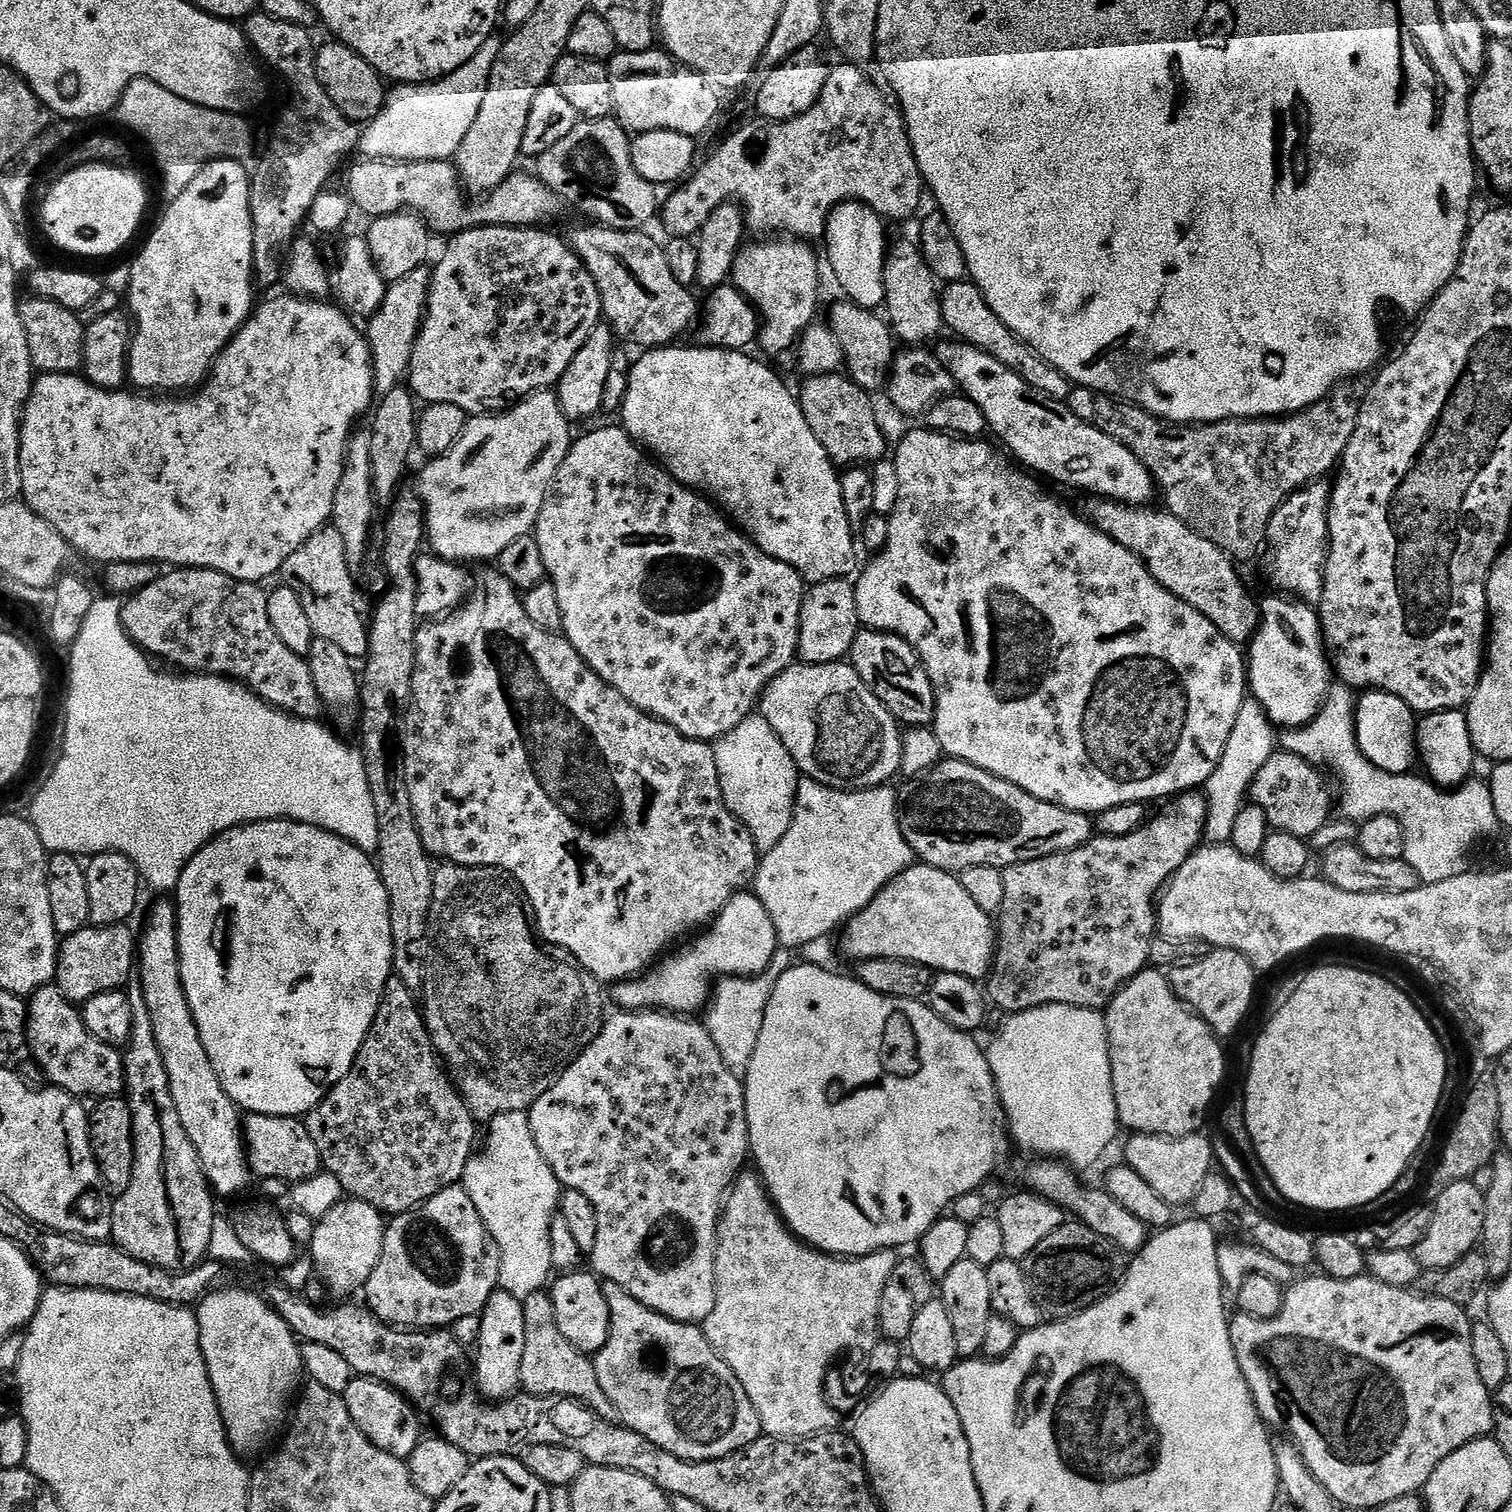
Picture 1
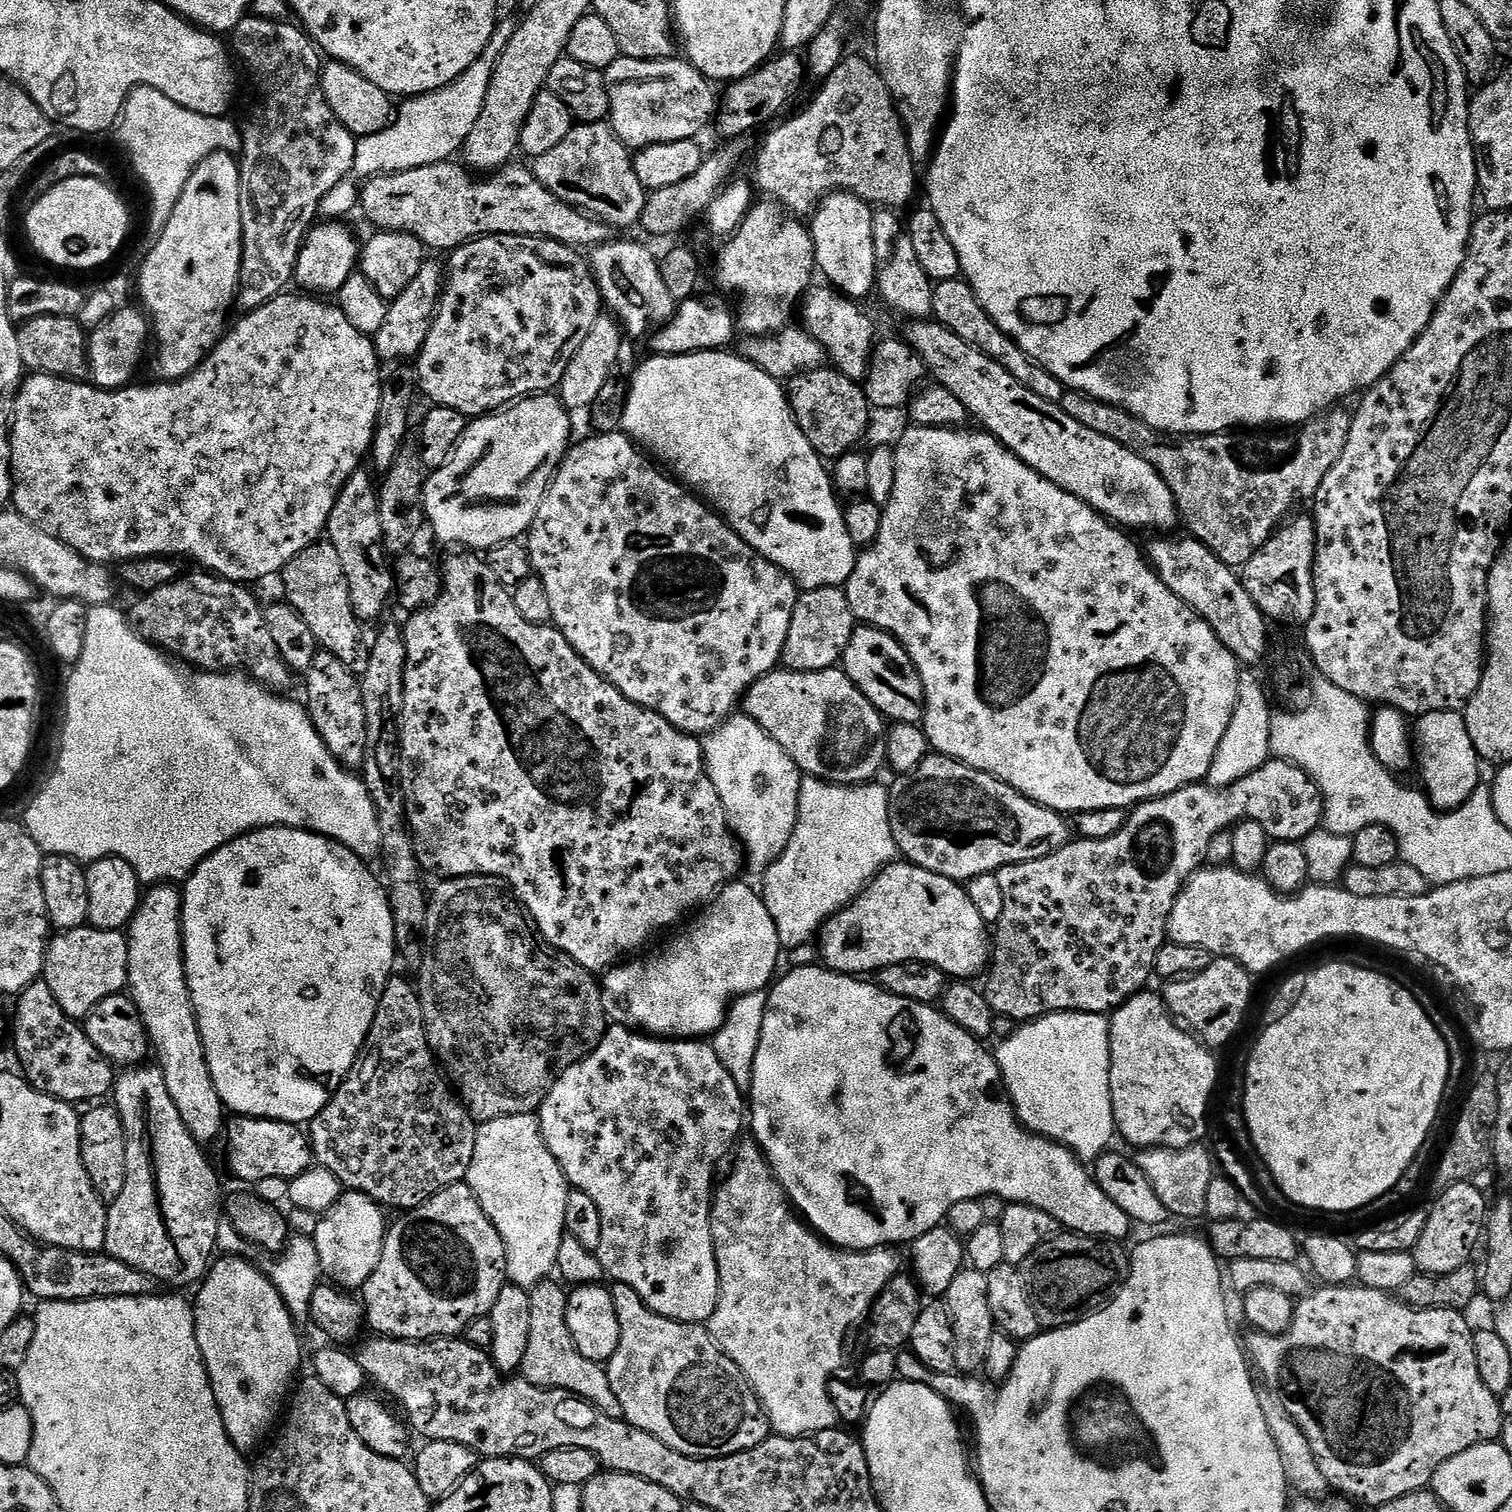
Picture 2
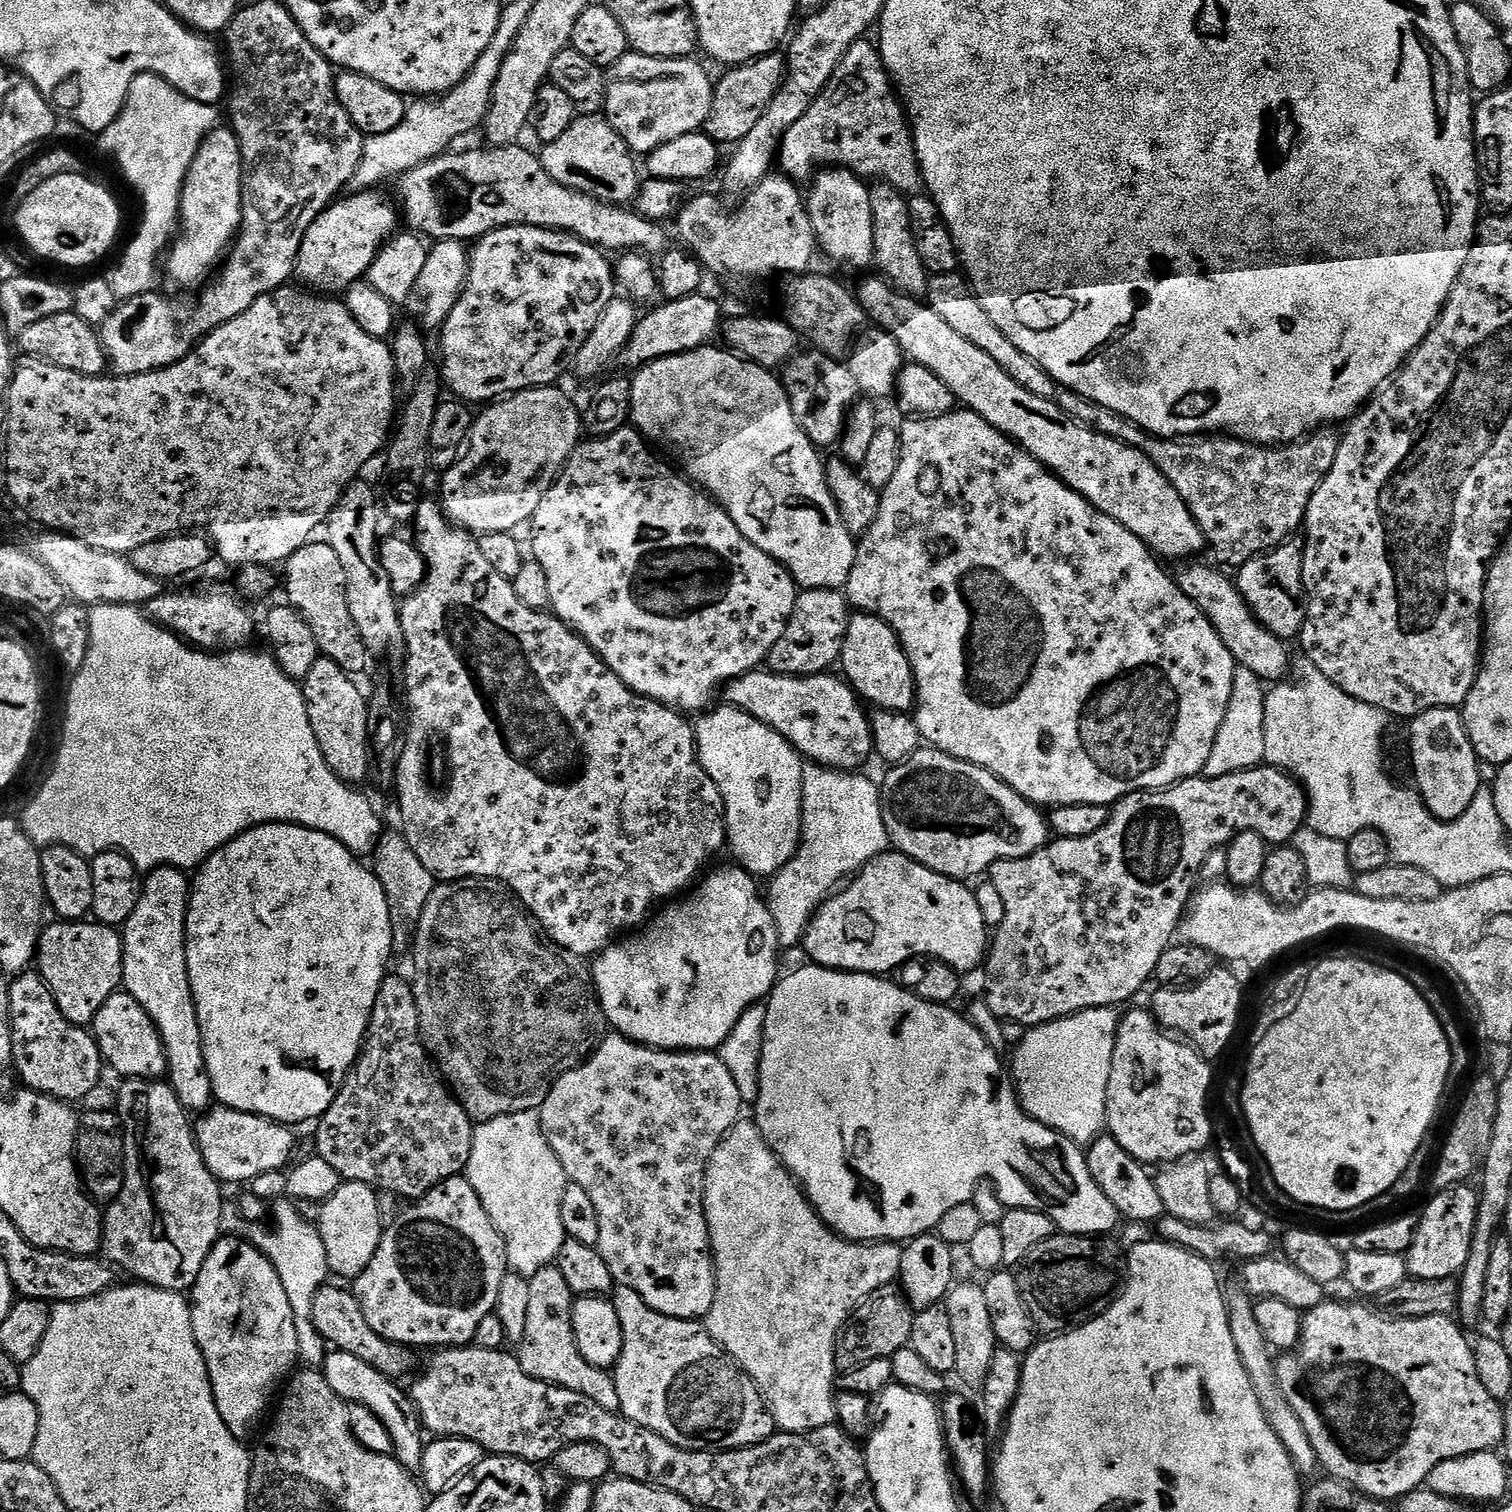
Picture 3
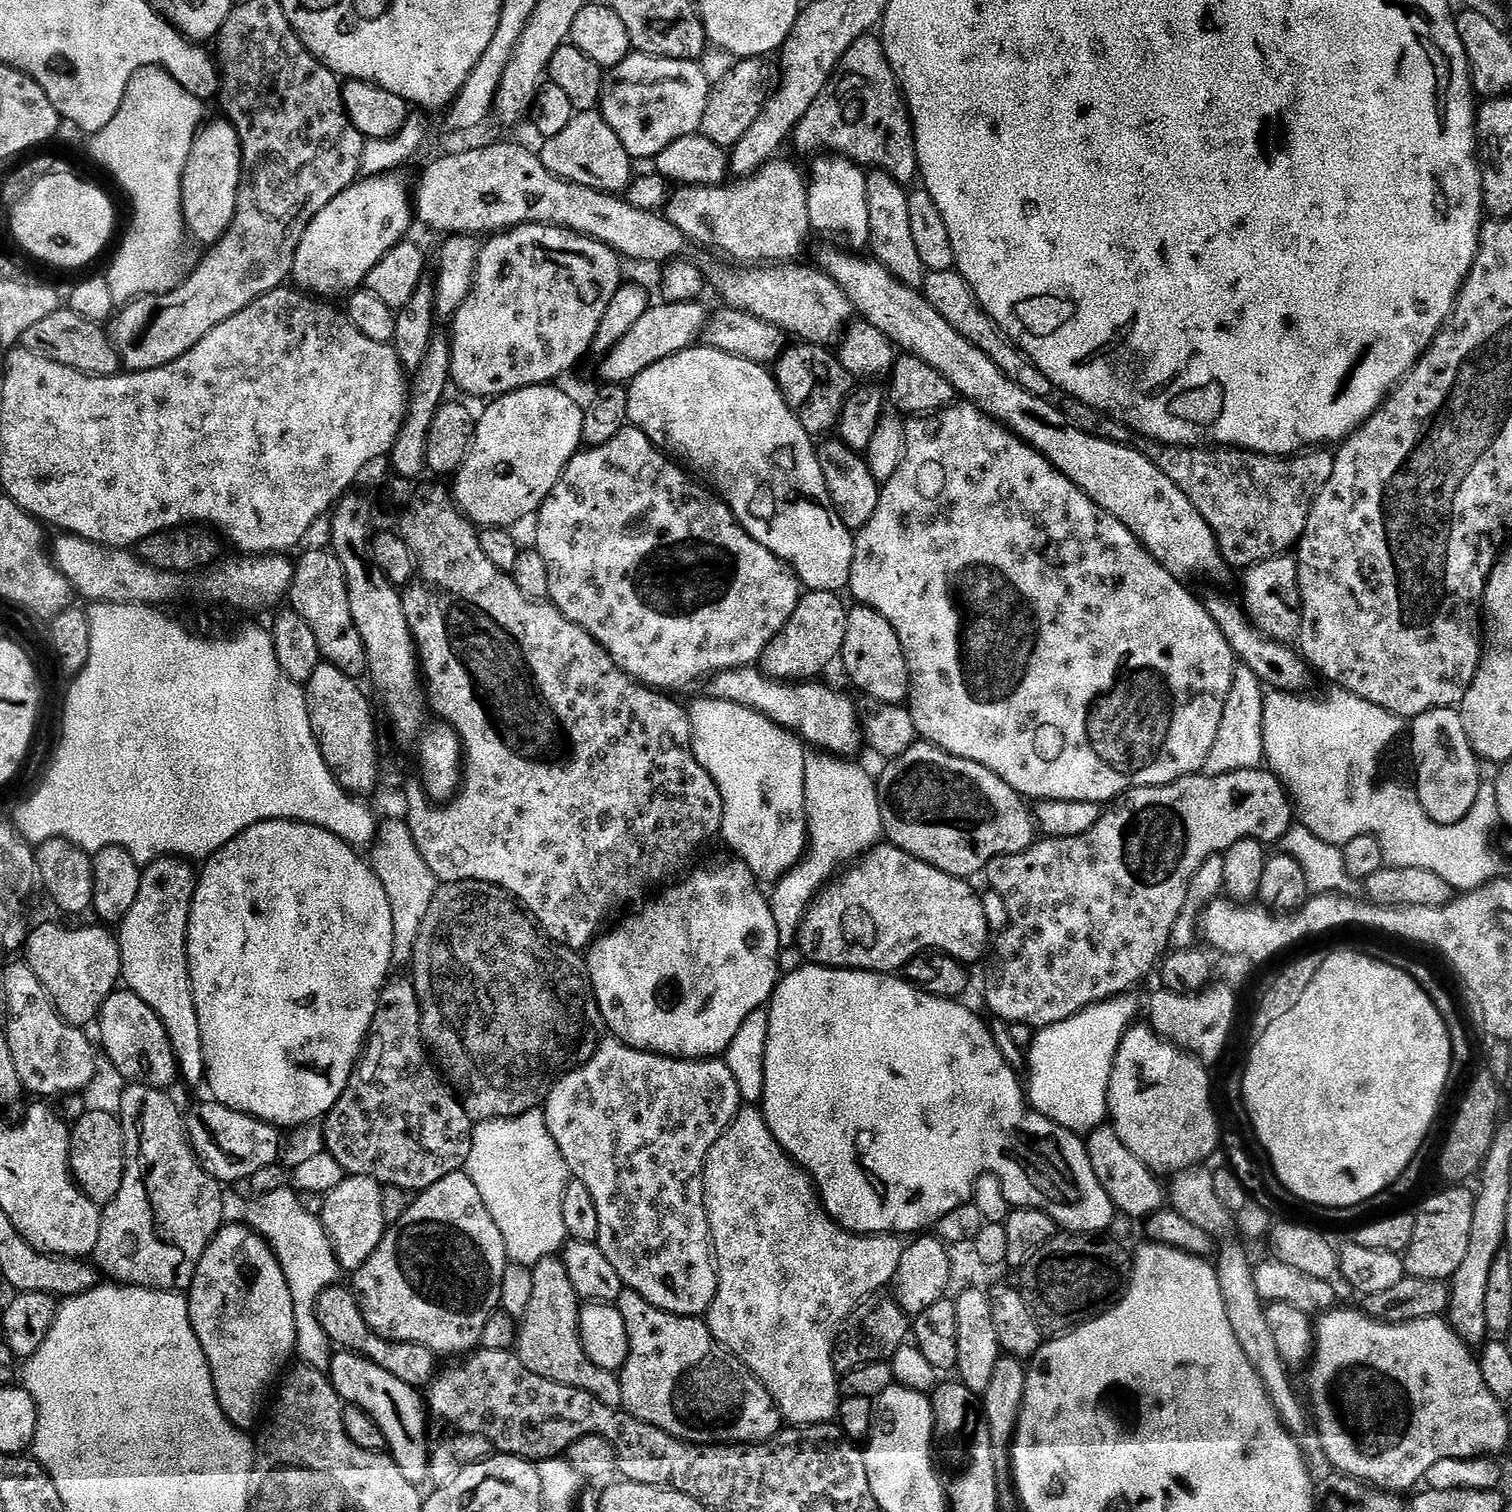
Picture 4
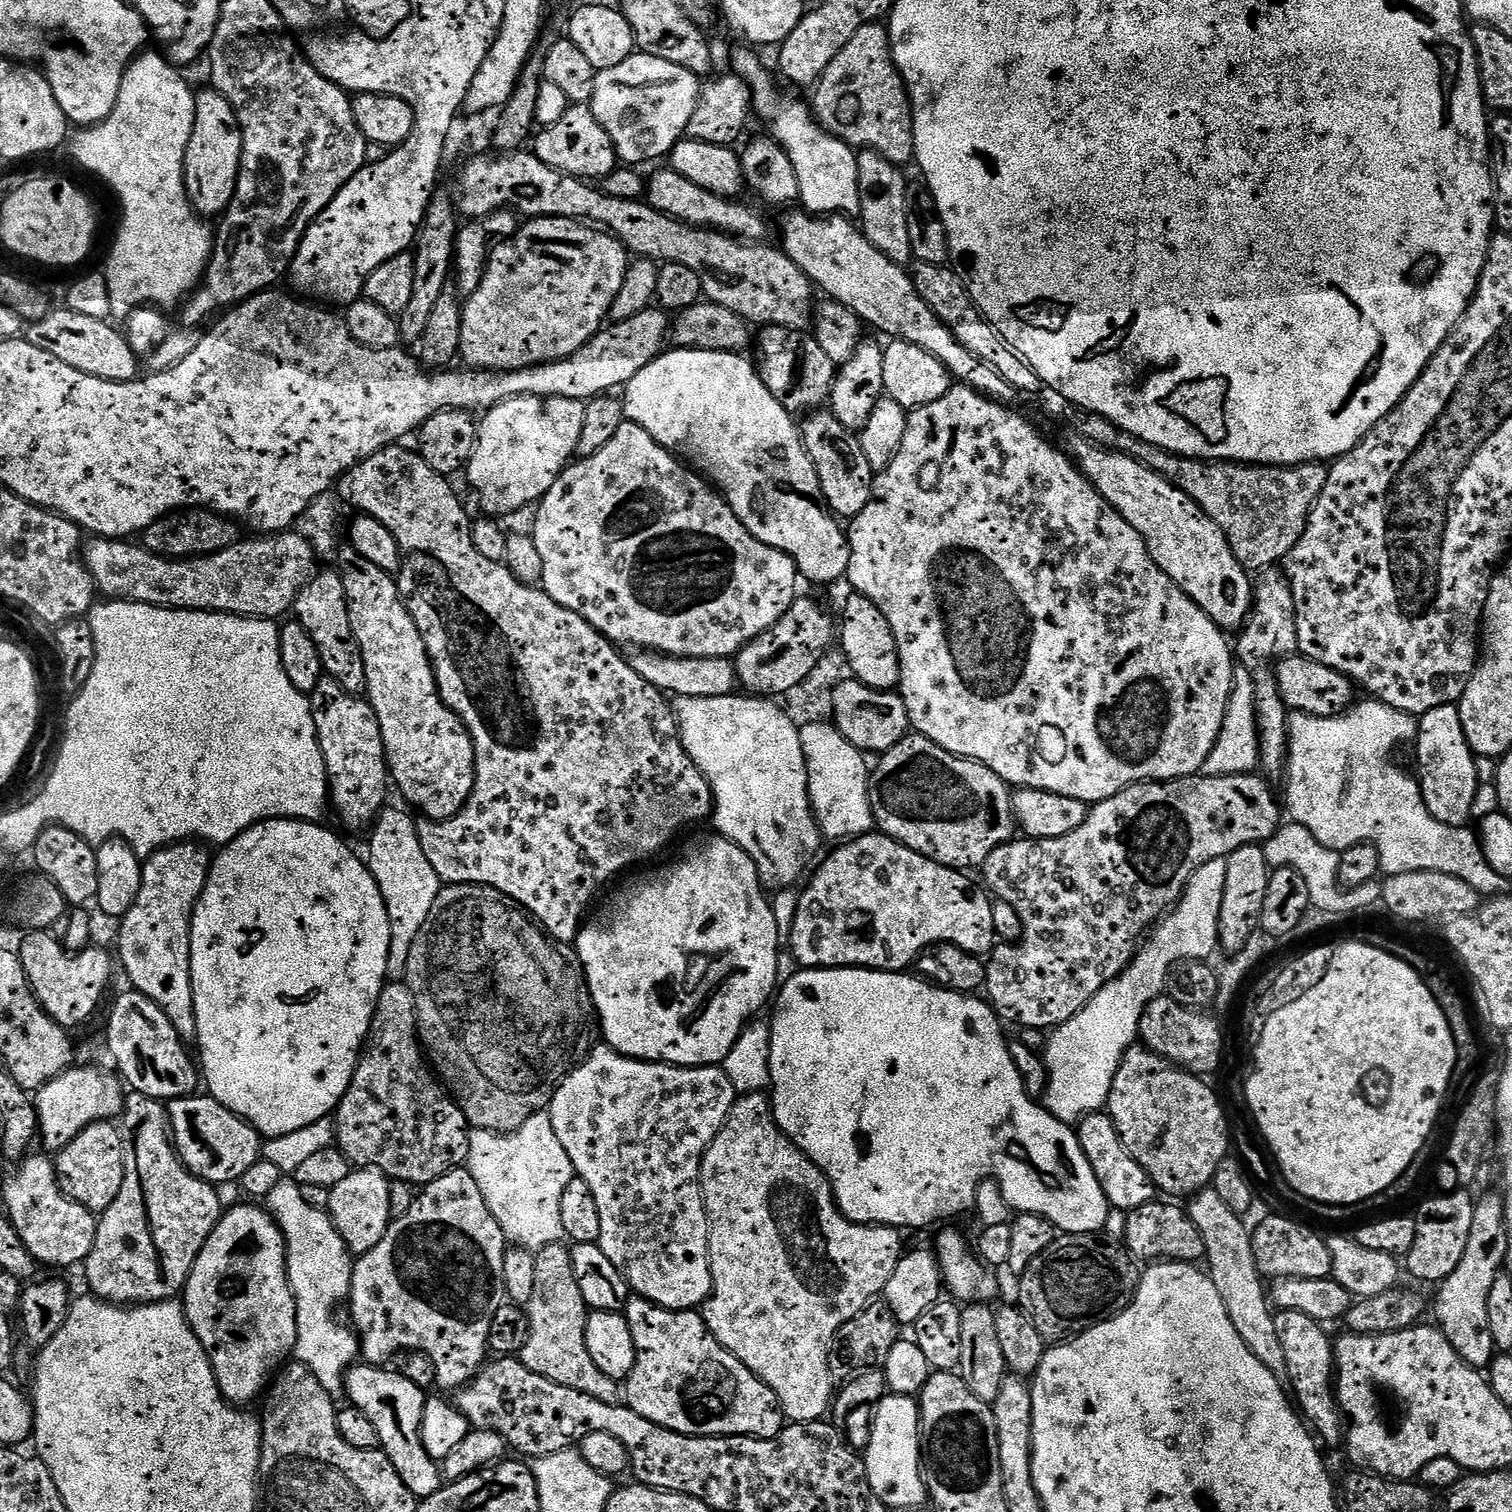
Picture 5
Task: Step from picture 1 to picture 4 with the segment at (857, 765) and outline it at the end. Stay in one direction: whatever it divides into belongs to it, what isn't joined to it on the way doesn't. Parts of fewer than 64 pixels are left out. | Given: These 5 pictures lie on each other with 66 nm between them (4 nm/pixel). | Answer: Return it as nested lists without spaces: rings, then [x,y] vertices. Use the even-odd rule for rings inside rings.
[[[754,666],[727,668],[715,673],[708,682],[707,695],[711,699],[753,708],[755,712],[769,716],[775,724],[780,724],[789,732],[799,734],[809,745],[812,743],[817,749],[841,758],[852,758],[860,746],[862,748],[857,707],[853,701],[847,700],[847,695],[827,688],[823,683],[771,680]]]

